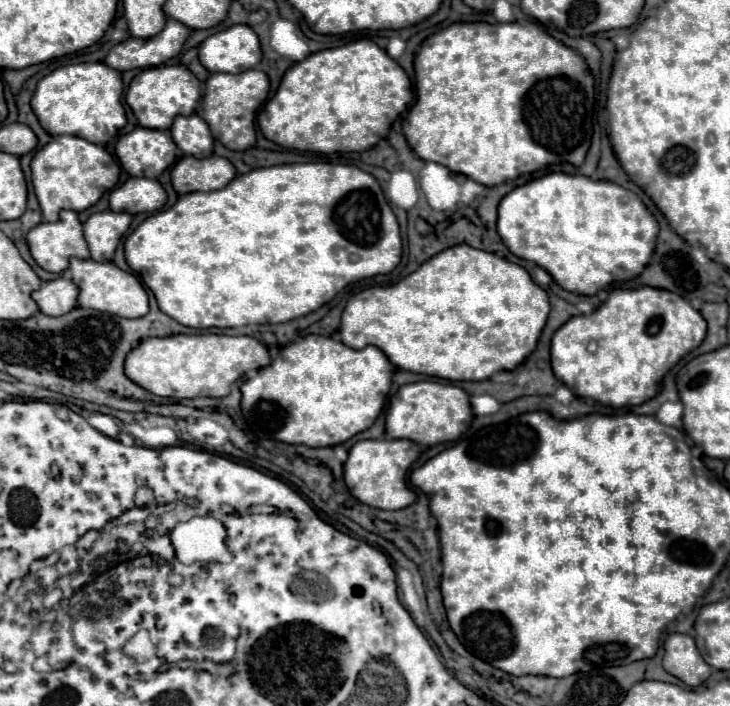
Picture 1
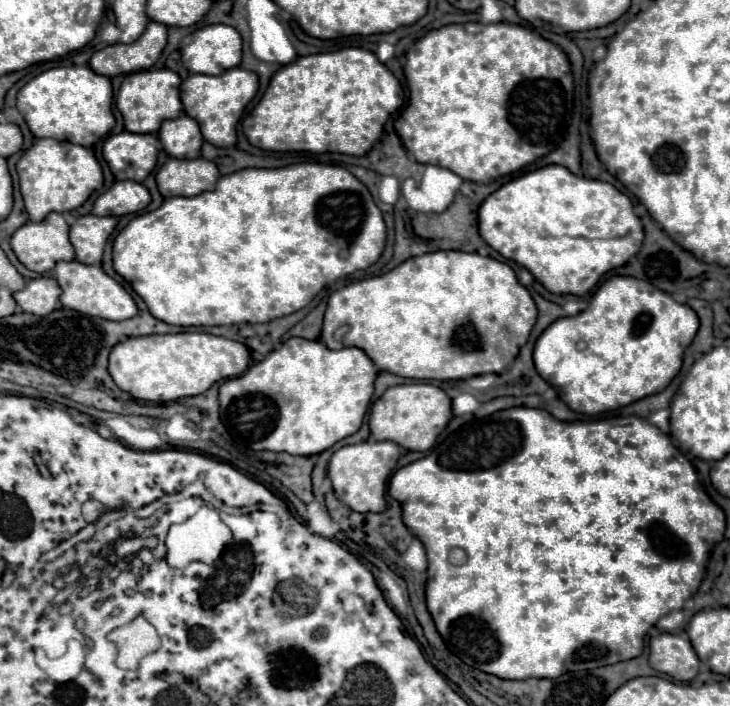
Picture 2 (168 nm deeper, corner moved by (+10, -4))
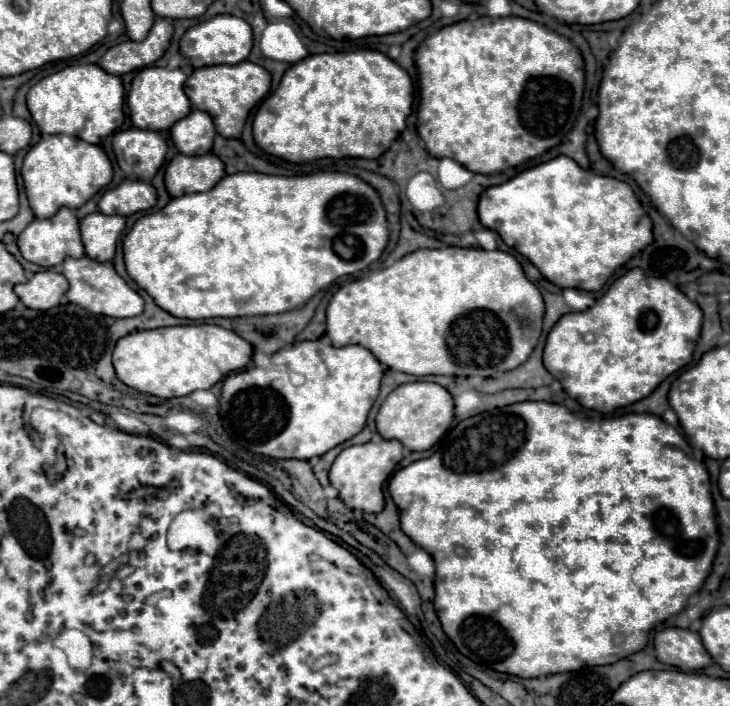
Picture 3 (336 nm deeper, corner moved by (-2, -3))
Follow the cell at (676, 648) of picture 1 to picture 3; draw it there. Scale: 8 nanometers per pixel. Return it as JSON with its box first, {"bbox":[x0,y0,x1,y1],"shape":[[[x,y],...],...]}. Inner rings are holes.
{"bbox":[654,628,712,672],"shape":[[[666,628],[654,636],[654,648],[662,664],[676,666],[682,672],[698,672],[712,664],[700,636],[692,630]]]}

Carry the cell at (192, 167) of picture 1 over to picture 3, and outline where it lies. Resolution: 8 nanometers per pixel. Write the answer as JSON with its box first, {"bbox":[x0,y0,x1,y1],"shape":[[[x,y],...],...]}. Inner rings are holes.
{"bbox":[166,154,224,196],"shape":[[[176,154],[166,166],[166,190],[170,196],[208,192],[224,178],[224,162],[214,154],[184,156]]]}

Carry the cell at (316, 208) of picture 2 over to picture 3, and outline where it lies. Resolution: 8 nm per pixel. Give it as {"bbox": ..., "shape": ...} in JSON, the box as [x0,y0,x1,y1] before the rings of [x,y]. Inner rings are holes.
{"bbox":[122,172,388,320],"shape":[[[238,172],[232,176],[224,176],[208,192],[172,198],[170,204],[164,206],[164,210],[138,218],[134,228],[124,236],[122,248],[124,248],[124,260],[126,260],[126,270],[130,278],[142,290],[146,290],[162,310],[166,310],[168,314],[176,318],[206,320],[206,318],[238,318],[238,316],[262,316],[262,314],[290,312],[306,304],[314,294],[330,286],[340,276],[360,272],[372,262],[376,262],[380,254],[384,252],[386,244],[388,244],[388,220],[386,220],[386,210],[382,206],[380,194],[368,182],[364,182],[362,178],[354,174],[316,172],[316,174],[306,174],[306,176],[272,176],[272,174],[260,174],[260,172]]]}

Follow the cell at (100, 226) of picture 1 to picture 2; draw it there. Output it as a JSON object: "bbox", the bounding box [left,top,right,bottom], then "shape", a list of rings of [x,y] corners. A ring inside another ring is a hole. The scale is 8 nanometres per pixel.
{"bbox":[70,217,116,265],"shape":[[[78,217],[70,227],[70,243],[76,249],[76,261],[94,265],[102,261],[104,245],[116,227],[116,217]]]}

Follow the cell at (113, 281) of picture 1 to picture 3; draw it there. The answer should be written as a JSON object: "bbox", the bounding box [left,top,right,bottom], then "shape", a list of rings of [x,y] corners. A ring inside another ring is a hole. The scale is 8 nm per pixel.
{"bbox":[62,256,144,318],"shape":[[[82,256],[78,260],[74,258],[66,258],[62,266],[64,266],[62,274],[66,276],[66,280],[70,282],[70,290],[66,292],[66,298],[92,312],[92,314],[104,314],[104,316],[112,316],[112,318],[130,318],[130,316],[138,316],[144,310],[144,300],[138,292],[134,292],[114,270],[112,262],[108,264],[100,264],[88,256]]]}

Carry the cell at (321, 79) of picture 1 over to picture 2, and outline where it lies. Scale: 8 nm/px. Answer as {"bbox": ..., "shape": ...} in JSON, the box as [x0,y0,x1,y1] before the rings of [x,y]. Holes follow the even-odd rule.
{"bbox":[242,47,404,155],"shape":[[[346,47],[332,53],[318,53],[308,57],[298,57],[292,65],[284,65],[274,73],[266,93],[258,105],[244,117],[242,131],[248,141],[266,151],[292,153],[346,153],[364,155],[380,139],[384,123],[404,103],[404,91],[400,81],[390,73],[390,69],[376,59],[376,55],[362,47]]]}

